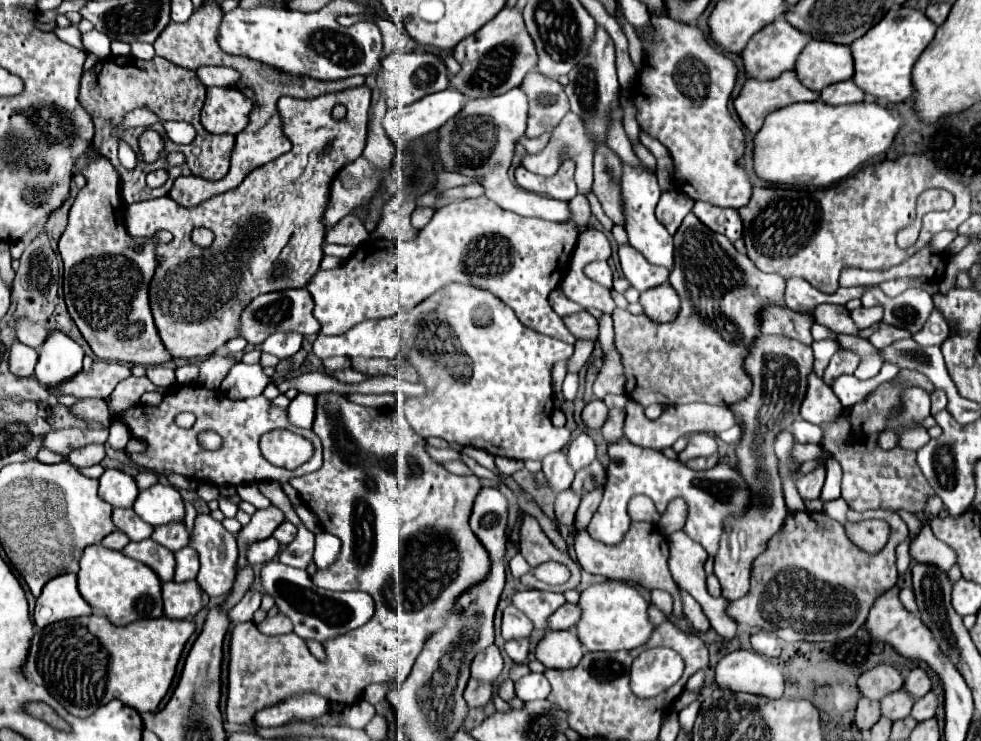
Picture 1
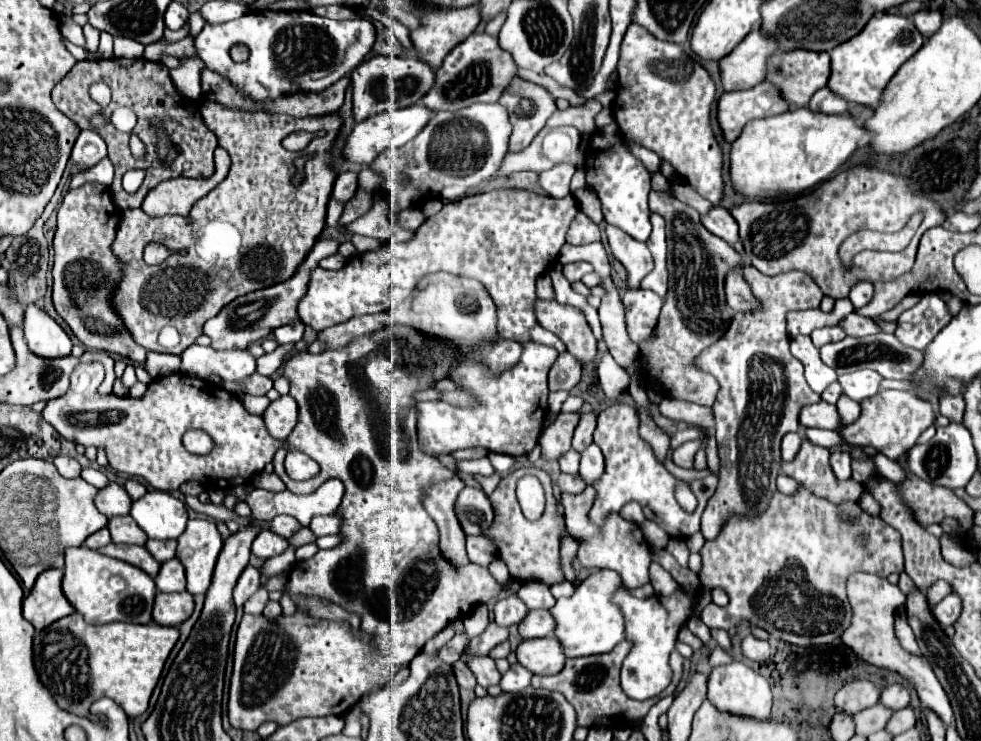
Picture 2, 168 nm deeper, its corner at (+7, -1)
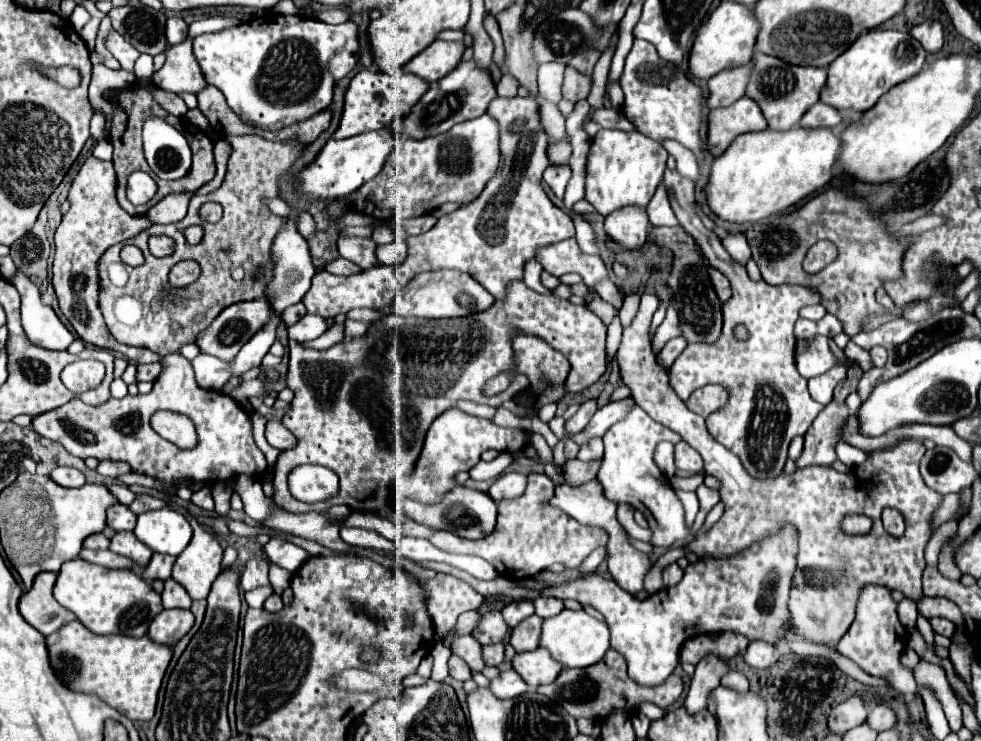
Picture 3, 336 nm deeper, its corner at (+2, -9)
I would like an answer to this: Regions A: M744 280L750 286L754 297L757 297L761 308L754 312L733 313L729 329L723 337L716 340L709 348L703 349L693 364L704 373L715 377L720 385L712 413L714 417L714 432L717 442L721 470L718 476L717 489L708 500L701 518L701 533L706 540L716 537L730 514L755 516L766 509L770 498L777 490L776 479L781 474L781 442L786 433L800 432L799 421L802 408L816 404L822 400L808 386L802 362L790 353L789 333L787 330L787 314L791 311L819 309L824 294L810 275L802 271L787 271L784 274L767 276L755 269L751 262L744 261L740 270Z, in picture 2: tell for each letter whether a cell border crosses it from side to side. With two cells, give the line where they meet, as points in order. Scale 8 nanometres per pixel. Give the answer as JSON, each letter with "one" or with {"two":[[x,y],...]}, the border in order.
{"A":"one"}

